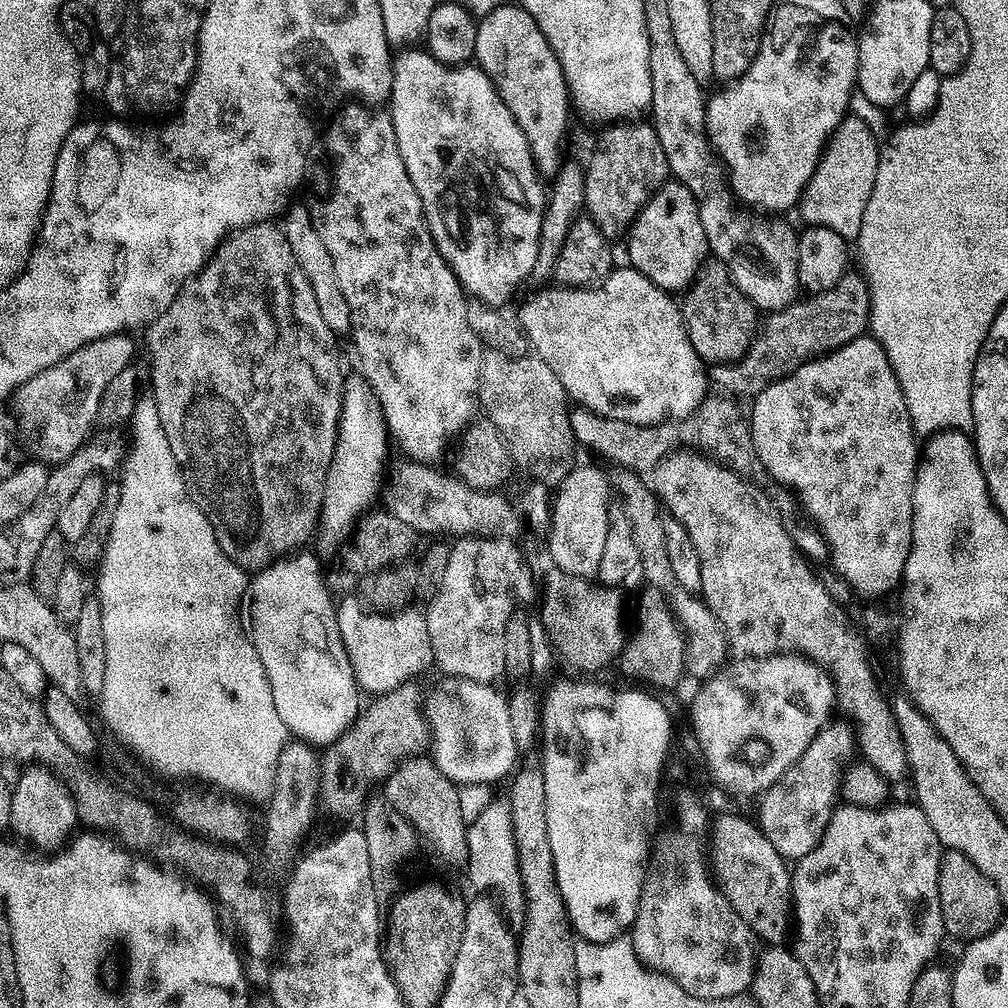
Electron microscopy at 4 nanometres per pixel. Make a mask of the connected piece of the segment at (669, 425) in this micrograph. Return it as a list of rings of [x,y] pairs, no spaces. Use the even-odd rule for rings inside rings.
[[[720,394],[712,395],[705,398],[700,407],[684,420],[662,423],[662,430],[658,430],[658,432],[656,432],[656,424],[654,424],[654,432],[652,432],[654,440],[656,440],[654,448],[636,448],[632,458],[624,458],[626,462],[632,462],[634,466],[627,464],[623,471],[628,474],[642,474],[643,472],[648,474],[658,466],[658,462],[662,462],[662,458],[666,458],[671,452],[683,449],[685,446],[699,446],[716,463],[723,464],[731,472],[743,476],[756,488],[763,488],[764,493],[768,495],[768,501],[775,506],[776,513],[780,515],[784,529],[793,538],[799,537],[802,505],[796,493],[773,480],[772,475],[766,470],[766,466],[762,466],[762,458],[758,458],[758,450],[752,441],[749,421],[746,419],[745,413],[743,416],[736,409],[737,401],[725,398]],[[696,444],[701,444],[701,446]]]

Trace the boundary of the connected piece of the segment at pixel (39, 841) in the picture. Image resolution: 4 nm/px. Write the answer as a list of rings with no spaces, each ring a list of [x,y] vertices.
[[[43,766],[25,768],[28,769],[17,778],[16,784],[14,780],[14,787],[11,789],[11,831],[16,831],[17,837],[25,836],[29,840],[27,841],[29,845],[37,844],[40,847],[37,849],[40,850],[47,849],[44,848],[46,846],[52,848],[63,845],[66,837],[73,833],[72,827],[77,827],[78,824],[76,804],[72,800],[70,790],[64,785],[64,781],[48,768]]]

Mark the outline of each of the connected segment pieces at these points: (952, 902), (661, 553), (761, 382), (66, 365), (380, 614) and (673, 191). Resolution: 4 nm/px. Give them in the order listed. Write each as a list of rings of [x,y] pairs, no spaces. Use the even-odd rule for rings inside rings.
[[[948,850],[941,855],[938,898],[944,930],[951,939],[953,936],[963,942],[977,940],[990,934],[990,930],[994,930],[1002,919],[1000,895],[994,882],[990,882],[990,878],[986,878],[986,874],[982,874],[982,870],[978,870],[978,866],[974,866],[974,862],[970,862],[970,858],[961,852]]]
[[[647,487],[644,488],[630,489],[628,500],[626,499],[626,510],[635,528],[635,541],[638,542],[640,567],[643,570],[645,583],[649,587],[663,592],[667,597],[668,604],[685,633],[685,671],[687,675],[702,680],[723,664],[727,652],[730,652],[730,645],[725,636],[720,636],[720,632],[716,630],[716,626],[719,624],[716,615],[709,610],[707,605],[701,604],[693,593],[678,584],[673,569],[670,567],[670,557],[666,555],[666,536],[662,534],[658,511],[656,512],[658,501]]]
[[[855,271],[845,272],[830,290],[805,295],[805,300],[797,298],[785,308],[767,313],[740,360],[711,365],[711,387],[732,398],[754,398],[766,386],[788,376],[807,360],[815,360],[825,352],[847,349],[851,340],[858,339],[863,332],[865,335],[870,328],[868,315],[872,312],[872,299],[868,281]]]
[[[117,334],[98,338],[74,350],[62,362],[34,374],[34,378],[19,388],[21,406],[30,415],[37,416],[44,427],[40,432],[41,461],[55,466],[81,451],[79,448],[83,446],[92,423],[97,423],[100,416],[103,392],[116,374],[121,374],[124,367],[133,363],[136,344],[130,337],[128,334]]]
[[[348,596],[344,601],[336,604],[336,621],[348,661],[352,667],[352,674],[356,677],[357,685],[365,693],[383,694],[394,690],[398,686],[417,679],[419,672],[424,672],[433,663],[430,634],[426,630],[426,615],[423,611],[415,612],[415,607],[405,606],[399,610],[371,610],[360,608],[354,597]]]
[[[672,178],[669,181],[649,195],[648,203],[628,229],[627,263],[665,292],[676,294],[692,283],[709,251],[706,230],[702,230],[700,203],[695,194],[679,180]]]

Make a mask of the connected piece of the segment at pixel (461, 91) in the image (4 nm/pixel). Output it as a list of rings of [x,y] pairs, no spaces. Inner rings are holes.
[[[412,46],[401,56],[397,55],[392,61],[392,95],[390,111],[394,122],[394,134],[398,138],[398,150],[402,154],[402,162],[406,166],[406,174],[410,174],[410,182],[414,182],[414,190],[418,190],[418,198],[422,202],[424,221],[428,224],[430,234],[442,254],[442,258],[452,267],[452,272],[460,282],[461,288],[469,297],[481,300],[487,304],[504,306],[512,296],[512,291],[533,275],[535,260],[538,258],[539,232],[542,230],[546,205],[546,184],[532,157],[530,146],[526,142],[523,130],[510,114],[510,110],[496,93],[492,80],[479,66],[453,66],[438,62],[426,50],[419,52],[419,47]]]

